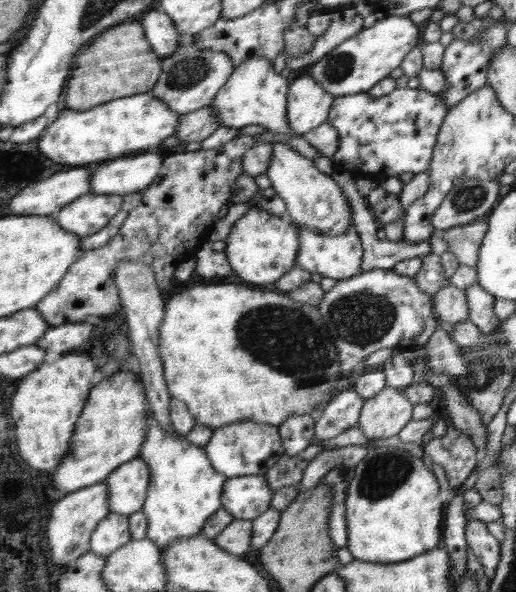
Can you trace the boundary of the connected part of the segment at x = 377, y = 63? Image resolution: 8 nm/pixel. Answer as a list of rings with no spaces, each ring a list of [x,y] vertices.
[[[385,16],[313,63],[309,73],[310,78],[335,97],[366,93],[388,77],[392,70],[400,67],[408,52],[418,46],[420,42],[418,25],[414,24],[409,16]]]

